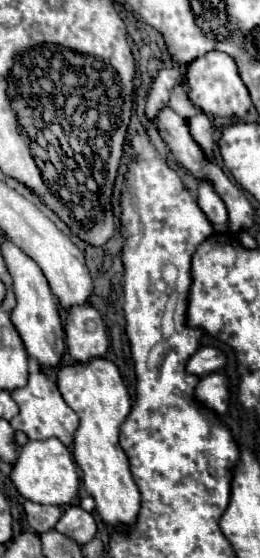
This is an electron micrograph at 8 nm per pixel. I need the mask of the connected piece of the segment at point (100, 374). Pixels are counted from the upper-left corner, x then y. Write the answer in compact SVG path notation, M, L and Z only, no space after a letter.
M91 360L89 364L69 364L59 368L57 386L63 400L77 412L79 428L73 440L73 456L83 472L85 490L95 500L95 510L103 524L113 532L127 532L135 524L141 494L131 476L127 456L119 446L119 426L131 412L131 398L117 366L109 360Z

